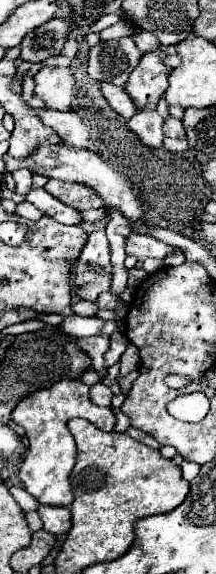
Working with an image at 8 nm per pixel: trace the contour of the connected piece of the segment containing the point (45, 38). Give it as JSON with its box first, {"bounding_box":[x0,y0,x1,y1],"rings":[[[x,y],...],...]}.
{"bounding_box":[20,18,68,62],"rings":[[[60,18],[48,20],[44,26],[38,26],[20,44],[20,58],[24,62],[44,62],[50,56],[60,54],[68,36],[68,26]]]}

